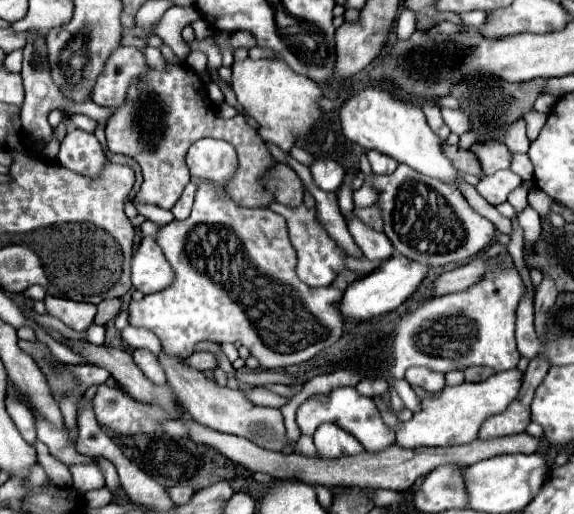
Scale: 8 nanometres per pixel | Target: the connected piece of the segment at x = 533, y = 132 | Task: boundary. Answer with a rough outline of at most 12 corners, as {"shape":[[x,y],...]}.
{"shape":[[537,110],[527,112],[523,120],[527,124],[527,138],[539,136],[547,114]]}

